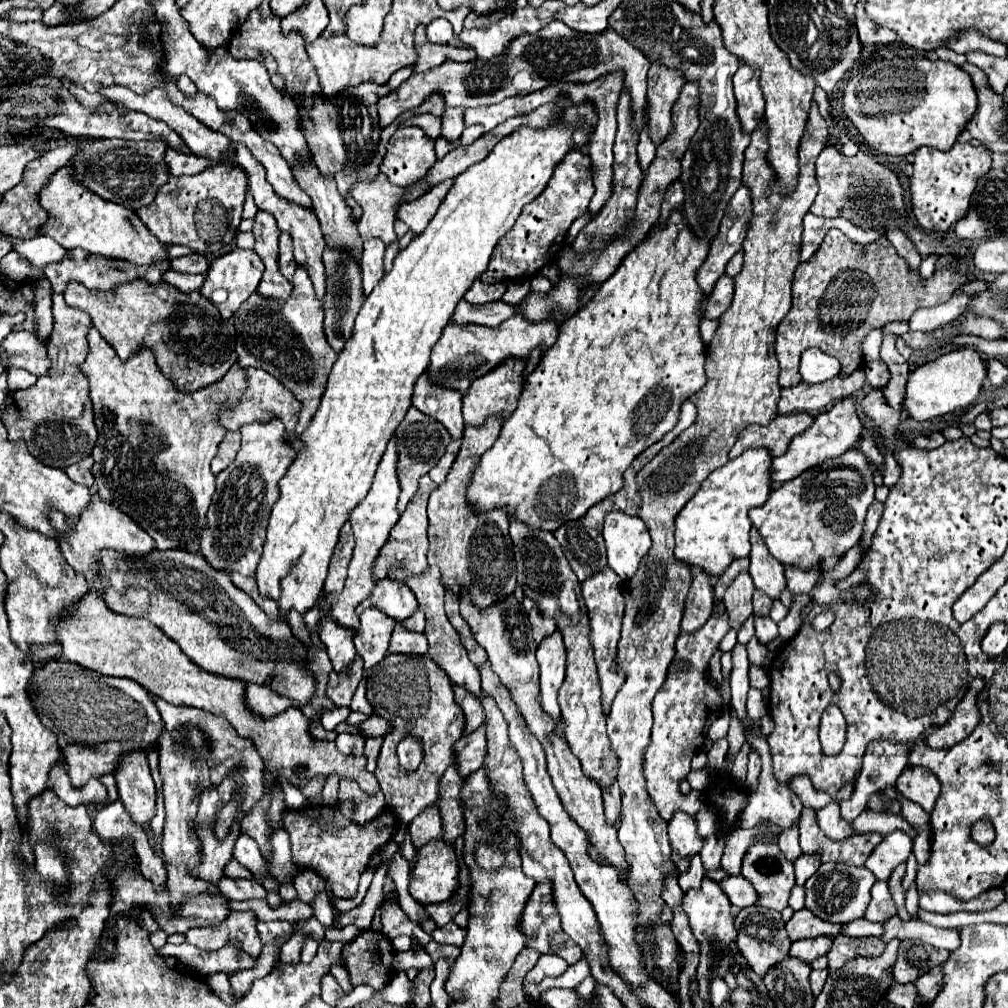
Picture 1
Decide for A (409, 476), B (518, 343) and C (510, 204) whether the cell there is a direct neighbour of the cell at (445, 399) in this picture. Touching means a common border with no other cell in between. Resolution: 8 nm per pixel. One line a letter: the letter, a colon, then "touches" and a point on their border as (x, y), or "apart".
A: touches (433, 418)
B: touches (440, 385)
C: touches (413, 387)

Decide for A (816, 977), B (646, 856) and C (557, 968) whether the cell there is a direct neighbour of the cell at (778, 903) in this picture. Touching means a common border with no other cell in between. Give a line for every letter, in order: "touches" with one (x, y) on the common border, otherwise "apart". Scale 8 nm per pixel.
A: apart
B: apart
C: apart

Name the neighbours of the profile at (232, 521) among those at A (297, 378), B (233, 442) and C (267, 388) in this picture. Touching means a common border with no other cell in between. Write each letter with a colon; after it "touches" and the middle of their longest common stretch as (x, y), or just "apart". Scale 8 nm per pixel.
A: touches (286, 441)
B: touches (235, 456)
C: touches (265, 422)

